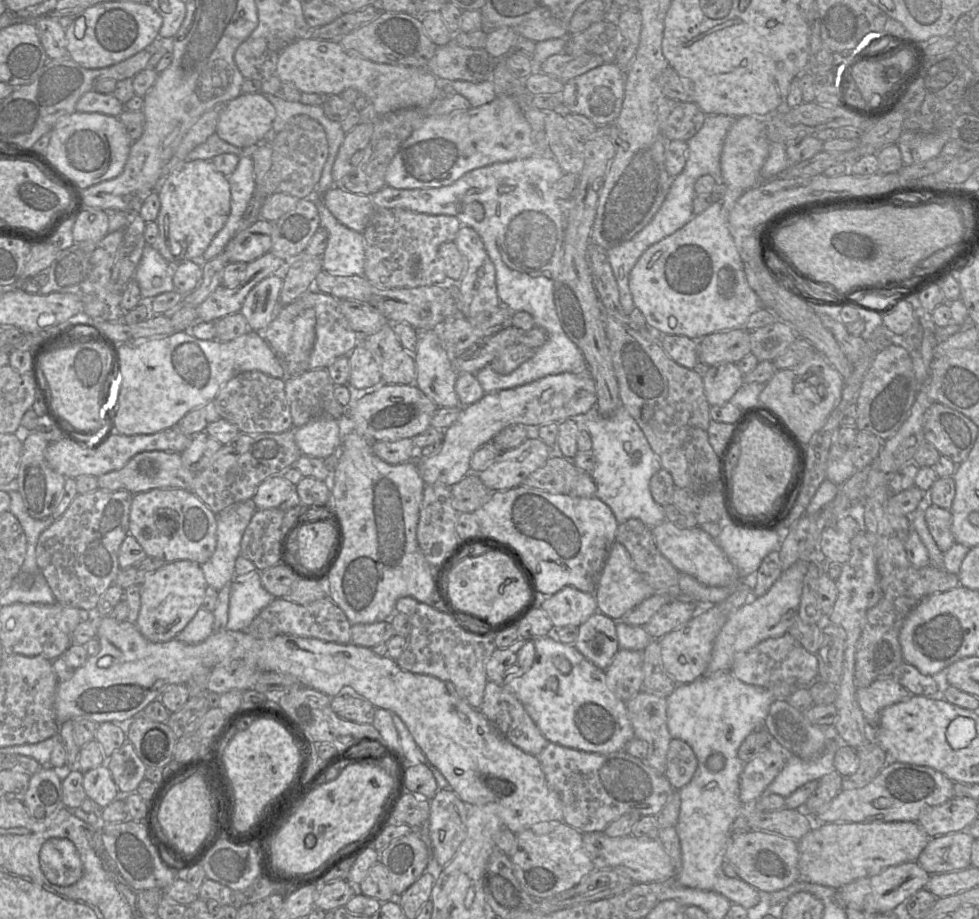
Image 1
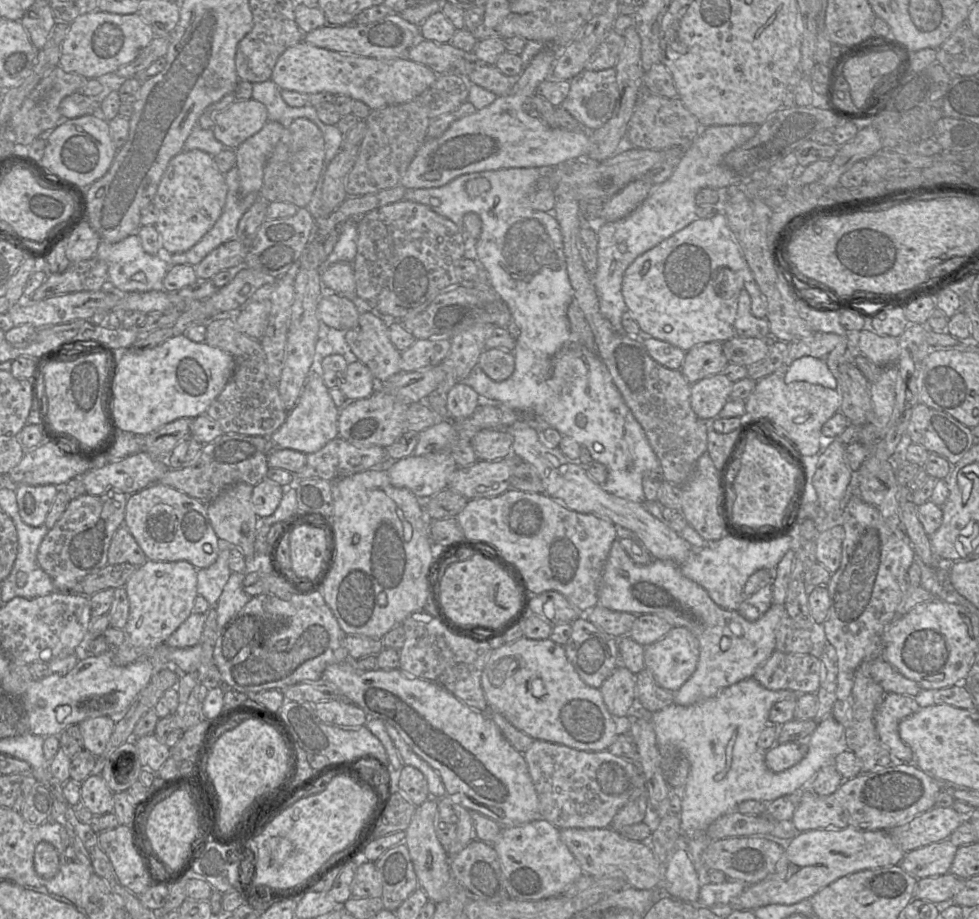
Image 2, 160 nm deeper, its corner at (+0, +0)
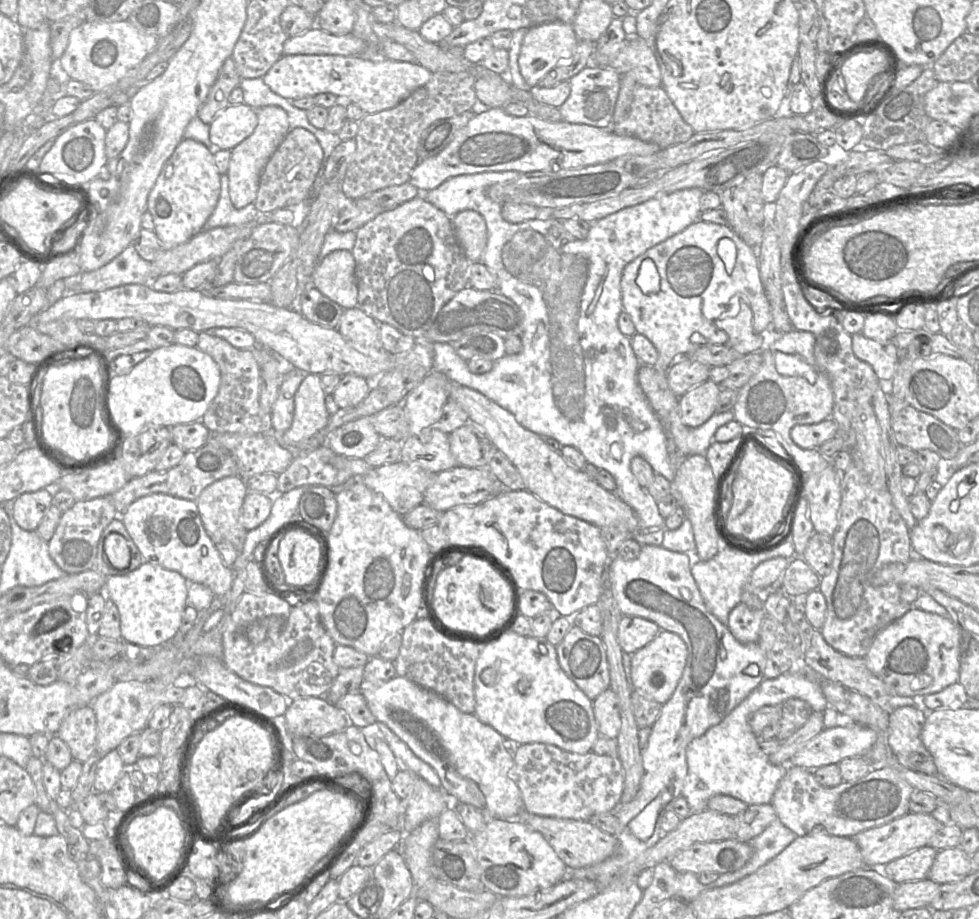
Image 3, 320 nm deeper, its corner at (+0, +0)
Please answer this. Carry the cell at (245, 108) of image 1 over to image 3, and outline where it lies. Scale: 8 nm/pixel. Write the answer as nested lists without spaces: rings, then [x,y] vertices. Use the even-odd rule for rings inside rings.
[[[242,103],[228,105],[210,124],[215,149],[232,150],[248,138],[258,125],[257,109]]]

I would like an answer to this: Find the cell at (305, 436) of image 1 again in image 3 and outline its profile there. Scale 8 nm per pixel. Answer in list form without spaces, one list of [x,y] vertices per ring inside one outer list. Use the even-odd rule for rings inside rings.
[[[308,373],[302,380],[294,396],[292,424],[285,432],[276,435],[279,443],[293,449],[295,453],[297,445],[323,429],[330,417],[320,376]]]

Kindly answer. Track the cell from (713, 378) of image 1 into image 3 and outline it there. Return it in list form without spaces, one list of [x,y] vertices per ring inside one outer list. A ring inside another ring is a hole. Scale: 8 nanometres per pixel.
[[[711,380],[702,382],[679,397],[681,421],[689,428],[697,428],[716,413],[720,385]]]

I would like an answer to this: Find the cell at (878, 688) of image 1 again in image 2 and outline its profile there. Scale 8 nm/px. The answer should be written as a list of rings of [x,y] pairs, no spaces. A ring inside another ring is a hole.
[[[886,693],[875,711],[874,722],[879,739],[897,762],[913,762],[913,752],[901,740],[898,725],[920,708],[909,695]]]

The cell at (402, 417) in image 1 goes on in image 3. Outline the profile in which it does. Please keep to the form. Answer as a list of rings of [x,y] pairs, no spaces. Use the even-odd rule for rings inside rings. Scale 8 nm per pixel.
[[[361,417],[333,430],[326,444],[337,454],[348,458],[364,458],[381,442],[370,417]]]

